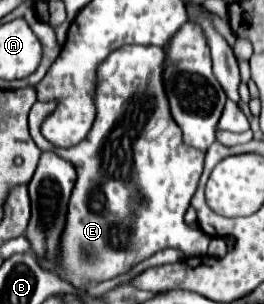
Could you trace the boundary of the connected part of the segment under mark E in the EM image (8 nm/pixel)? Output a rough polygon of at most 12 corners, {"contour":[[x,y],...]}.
{"contour":[[123,46],[95,78],[87,138],[41,136],[77,170],[61,278],[81,288],[165,248],[183,222],[205,152],[183,142],[165,48]]}

